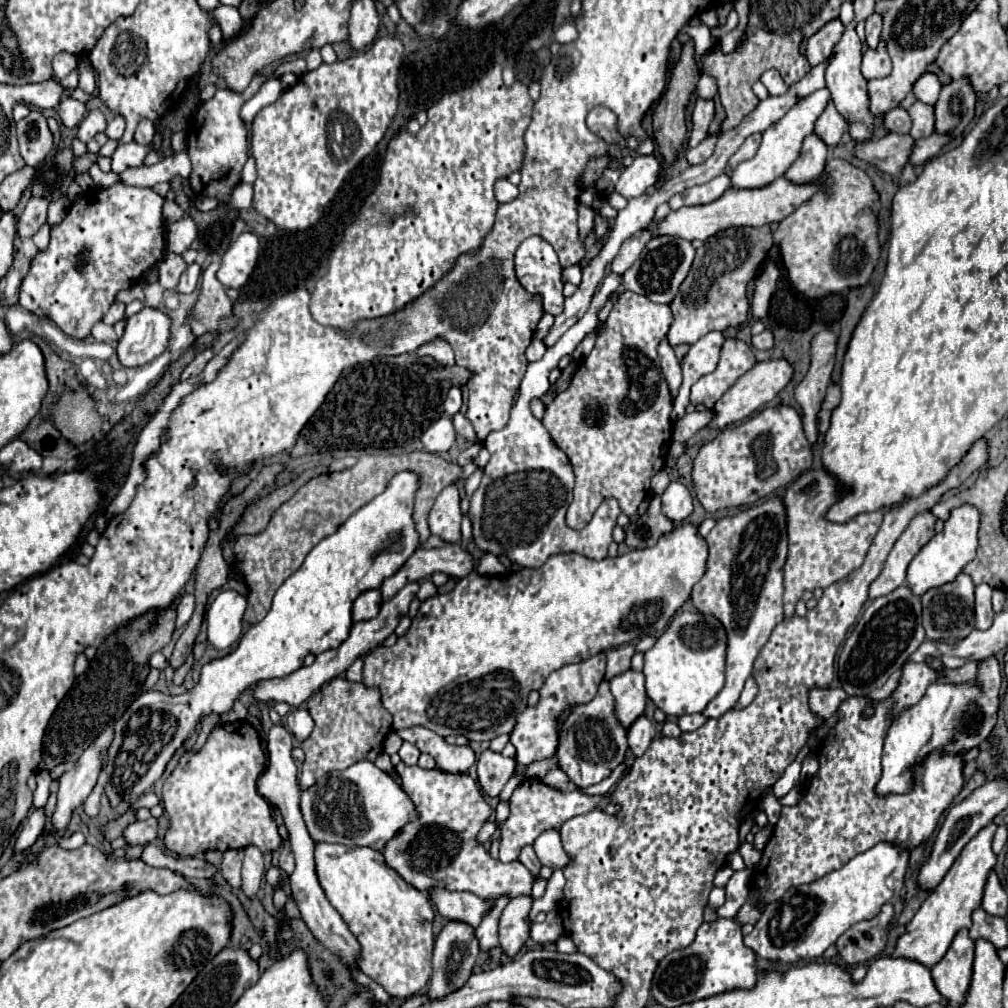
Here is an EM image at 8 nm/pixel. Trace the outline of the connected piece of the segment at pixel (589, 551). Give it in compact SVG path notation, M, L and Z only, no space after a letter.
M609 273L603 279L599 291L593 295L591 309L583 315L583 319L579 319L553 347L549 347L539 361L527 365L527 373L521 381L519 397L513 403L509 423L501 431L491 431L483 441L483 445L491 453L491 459L485 465L479 489L471 495L469 507L473 539L481 551L507 555L521 567L541 567L551 555L557 553L579 553L589 559L607 557L609 543L613 541L611 533L621 513L617 501L605 499L585 529L573 531L571 527L567 527L565 513L573 499L575 475L567 455L553 443L543 423L533 417L529 405L533 399L541 399L549 391L549 373L557 367L563 355L573 353L581 339L595 329L599 309L603 307L611 291L621 285L621 281L623 275Z

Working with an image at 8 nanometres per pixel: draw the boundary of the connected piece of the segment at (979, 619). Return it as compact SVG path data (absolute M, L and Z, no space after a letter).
M981 583L975 587L975 623L977 629L987 629L993 623L993 609L991 609L991 593L993 587Z

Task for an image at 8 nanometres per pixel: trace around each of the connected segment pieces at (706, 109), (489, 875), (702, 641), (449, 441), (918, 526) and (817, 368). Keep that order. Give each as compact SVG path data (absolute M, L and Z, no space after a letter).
M697 99L695 101L695 109L693 109L693 127L691 127L691 135L687 139L687 147L695 147L697 143L701 143L701 139L705 139L709 123L713 121L713 101L703 101Z
M399 763L395 767L395 771L401 777L401 789L409 795L409 799L415 805L417 819L403 825L399 829L399 833L395 837L391 837L387 841L387 845L383 847L381 853L385 857L385 863L391 869L395 869L409 885L413 885L415 889L419 889L423 893L427 893L431 889L471 891L471 893L485 897L485 899L497 899L503 893L507 893L509 897L531 893L533 877L527 867L523 867L521 863L501 863L489 855L489 851L485 849L483 843L479 843L477 835L479 835L481 827L487 823L487 819L491 817L493 809L487 803L487 799L483 797L483 793L479 791L477 783L467 773L453 775L453 773L445 773L441 769L429 771L429 769L421 769L417 765L409 767L405 763Z
M687 611L675 615L667 631L645 653L647 697L671 717L701 713L725 683L725 647L725 629L713 615Z
M441 417L439 421L435 421L423 435L421 435L421 441L423 445L427 447L429 453L445 453L453 447L457 439L457 431L453 427L453 421L451 417Z
M927 511L927 513L917 515L909 523L909 527L903 531L903 535L893 545L893 549L891 549L887 561L885 561L883 571L871 583L871 587L869 587L869 599L877 599L881 595L887 595L887 593L895 591L899 585L903 585L911 559L935 535L935 531L933 531L935 521L937 519L931 515L931 511Z
M831 329L819 331L811 339L811 367L805 379L795 389L795 399L803 407L803 429L811 443L817 439L817 411L823 403L825 389L831 383L831 371L835 363L837 335Z

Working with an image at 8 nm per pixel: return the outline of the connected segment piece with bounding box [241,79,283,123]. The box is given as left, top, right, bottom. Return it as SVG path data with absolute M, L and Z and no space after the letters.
M267 79L265 83L261 83L259 91L257 91L249 101L243 103L243 107L241 107L241 119L243 119L245 123L251 123L253 117L255 117L263 107L267 107L269 103L273 103L273 101L281 95L281 91L283 91L283 85L281 85L279 79Z

